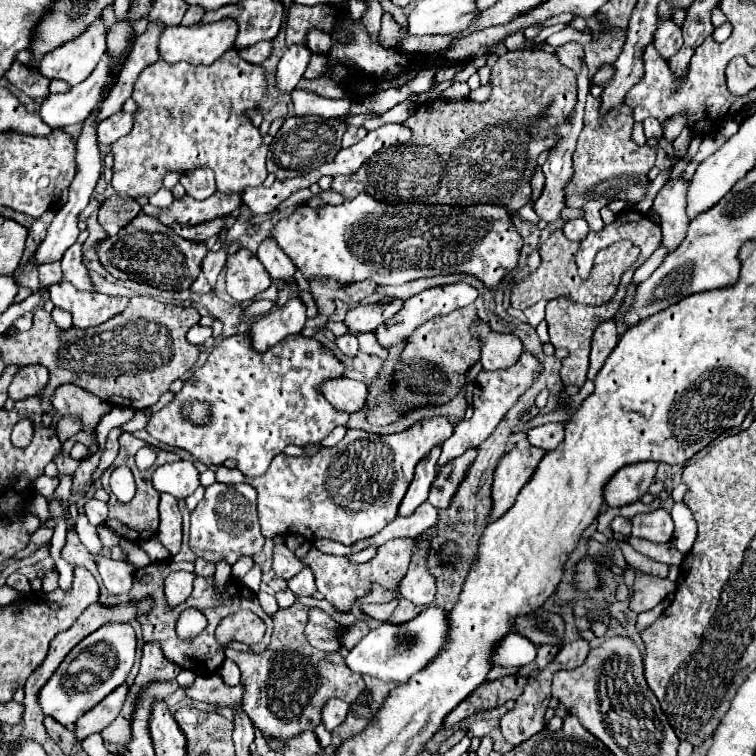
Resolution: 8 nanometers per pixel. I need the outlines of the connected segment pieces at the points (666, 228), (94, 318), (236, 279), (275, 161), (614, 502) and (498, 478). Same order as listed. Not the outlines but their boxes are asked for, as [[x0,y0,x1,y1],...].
[[653,176,689,254],[49,284,129,328],[226,248,271,302],[267,116,345,180],[605,462,655,506],[491,438,543,520]]

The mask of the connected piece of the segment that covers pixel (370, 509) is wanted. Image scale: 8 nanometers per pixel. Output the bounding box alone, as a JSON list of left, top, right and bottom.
[215,416,453,544]

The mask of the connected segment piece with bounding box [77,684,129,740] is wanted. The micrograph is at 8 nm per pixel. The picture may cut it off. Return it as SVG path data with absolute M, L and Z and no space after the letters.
M121 684L115 692L111 692L111 696L107 696L107 700L101 700L95 708L91 708L91 712L83 714L77 722L77 738L83 740L89 734L101 732L103 728L107 728L119 716L127 700L127 692L129 692L129 686Z

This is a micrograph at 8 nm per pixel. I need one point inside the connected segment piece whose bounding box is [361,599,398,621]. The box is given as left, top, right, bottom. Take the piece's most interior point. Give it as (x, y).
(382, 612)

